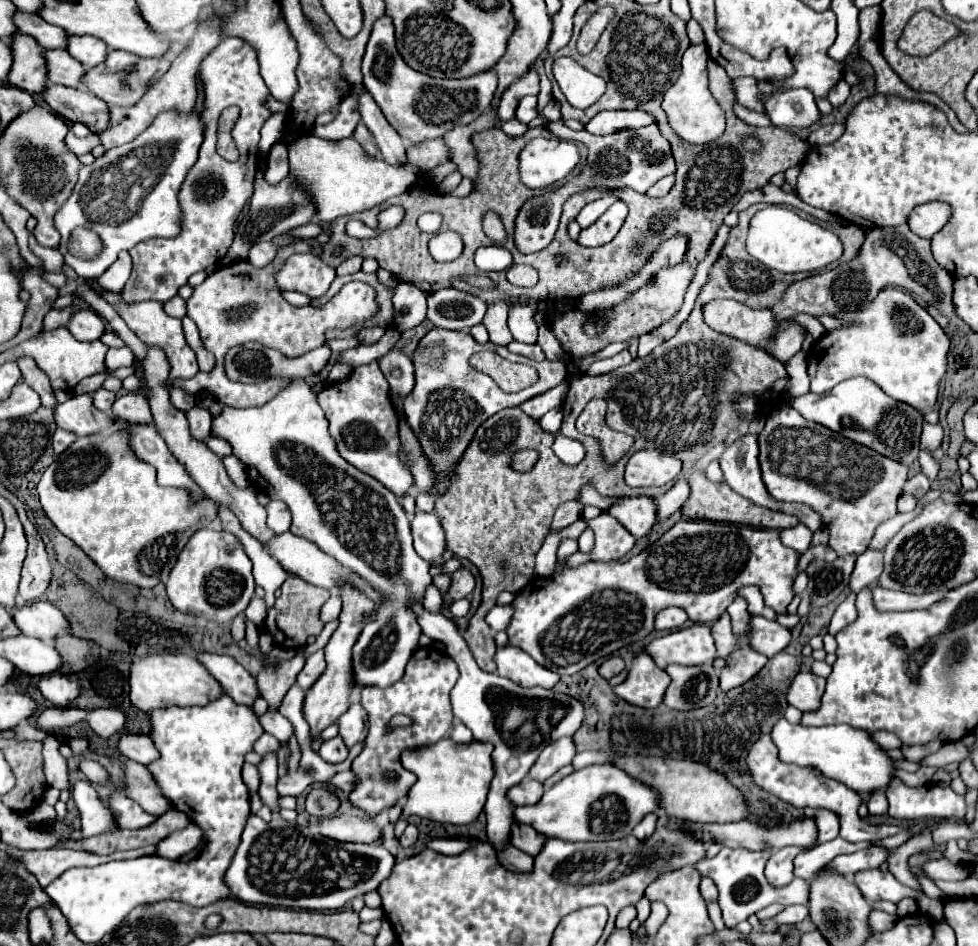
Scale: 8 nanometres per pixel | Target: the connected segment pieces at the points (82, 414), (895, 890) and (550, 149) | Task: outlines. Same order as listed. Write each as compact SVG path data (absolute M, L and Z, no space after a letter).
M76 395L76 397L70 397L66 403L56 405L54 421L60 429L70 431L78 437L102 433L108 427L112 429L114 425L112 419L108 419L108 415L104 415L92 405L90 395Z
M880 869L856 873L854 883L858 885L858 889L862 891L866 901L884 899L884 901L896 903L902 897L910 897L916 903L922 903L922 893L920 891L914 891L914 889L902 885L892 873L884 873Z
M532 139L520 153L520 177L530 189L544 189L564 179L578 163L578 149L572 141Z

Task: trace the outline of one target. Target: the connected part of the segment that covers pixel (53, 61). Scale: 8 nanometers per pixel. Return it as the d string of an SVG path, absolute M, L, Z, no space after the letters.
M66 49L44 51L44 59L46 59L50 83L58 83L66 87L80 87L86 67L80 65L74 57L70 57Z

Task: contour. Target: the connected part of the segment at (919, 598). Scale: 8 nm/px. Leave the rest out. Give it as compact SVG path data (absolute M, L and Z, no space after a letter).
M882 587L872 589L874 605L878 611L914 611L914 609L928 609L932 603L942 599L942 593L924 593L924 595L912 595L902 591L890 591Z

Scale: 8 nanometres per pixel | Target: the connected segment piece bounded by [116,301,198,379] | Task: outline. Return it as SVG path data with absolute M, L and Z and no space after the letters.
M142 301L142 303L118 303L116 305L118 315L126 321L126 325L148 345L158 345L166 351L166 357L170 361L170 379L174 377L192 377L198 373L198 363L196 363L196 353L188 347L184 333L182 333L182 323L174 317L168 317L162 309L160 303L156 301Z

